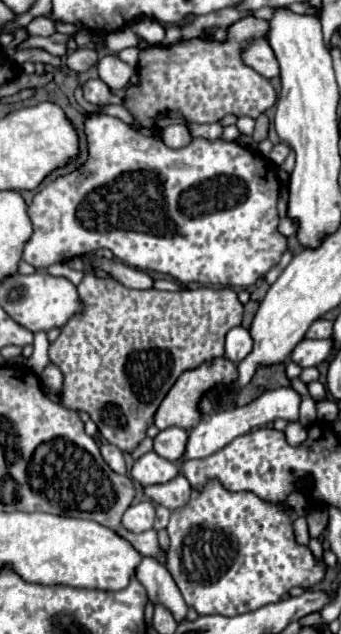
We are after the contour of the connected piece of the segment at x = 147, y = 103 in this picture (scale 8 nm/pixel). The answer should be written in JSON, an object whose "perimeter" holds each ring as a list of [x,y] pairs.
{"perimeter":[[[241,19],[229,27],[229,41],[227,43],[217,43],[217,41],[205,41],[205,39],[191,39],[191,41],[179,41],[173,47],[151,47],[151,49],[141,49],[139,57],[139,75],[141,83],[139,85],[129,85],[127,89],[127,109],[135,115],[135,119],[141,125],[153,127],[155,121],[153,117],[157,113],[165,111],[181,111],[185,119],[193,123],[217,123],[225,115],[249,115],[257,119],[265,109],[275,105],[275,91],[271,83],[255,73],[251,67],[243,65],[241,61],[241,47],[255,37],[265,37],[269,31],[269,23],[261,19]]]}

